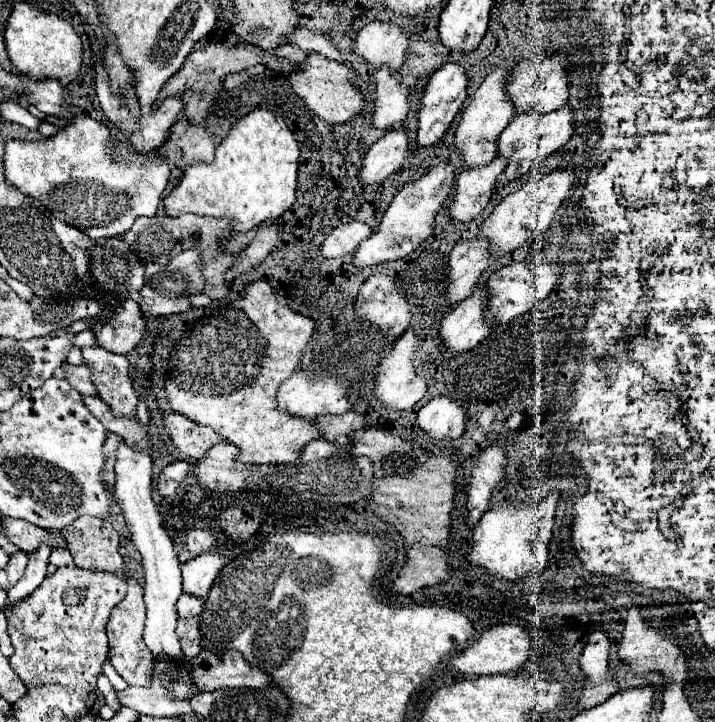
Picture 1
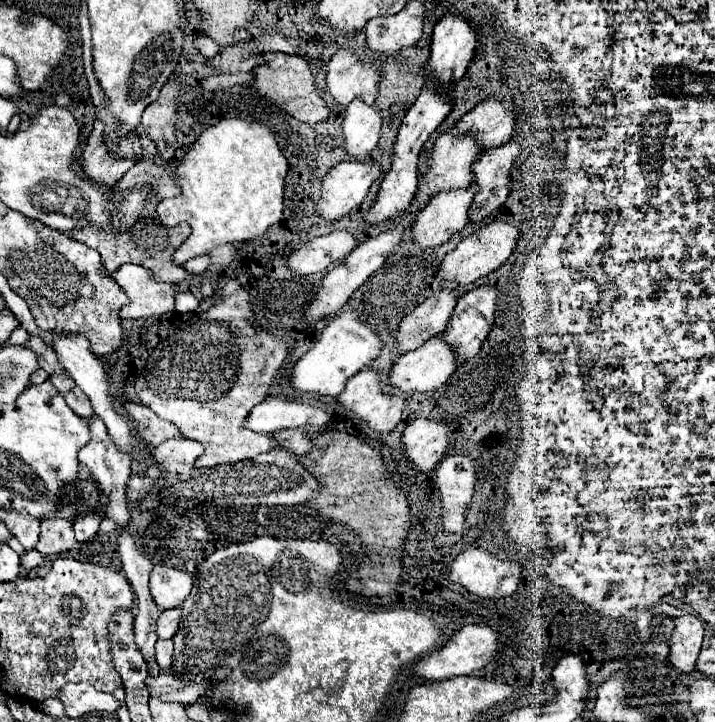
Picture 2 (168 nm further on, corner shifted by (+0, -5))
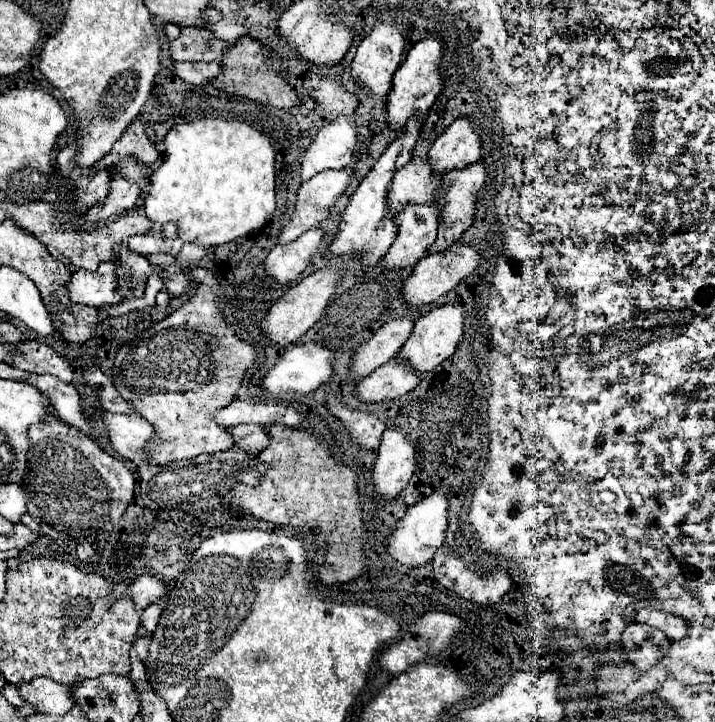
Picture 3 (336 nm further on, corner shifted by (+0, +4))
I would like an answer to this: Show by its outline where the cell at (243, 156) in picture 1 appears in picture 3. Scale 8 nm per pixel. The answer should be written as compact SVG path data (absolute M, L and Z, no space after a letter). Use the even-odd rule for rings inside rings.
M203 118L203 120L187 122L187 124L177 124L177 126L173 126L173 128L167 132L167 136L165 136L165 158L163 158L161 166L149 176L149 182L151 182L151 188L149 188L149 192L147 192L147 196L145 196L145 214L153 220L153 228L151 228L151 232L147 232L147 234L137 234L135 238L129 240L129 248L131 248L133 252L143 254L143 256L147 256L147 254L171 254L171 256L177 256L179 250L181 250L181 246L183 246L185 242L197 242L197 244L203 244L203 246L219 246L219 244L231 242L231 240L235 240L235 238L241 238L241 236L245 236L245 234L249 234L249 232L261 230L261 228L267 224L269 216L275 212L275 150L273 150L273 146L271 146L269 138L267 138L263 132L255 130L253 126L249 126L249 124L245 124L245 122L223 120L223 118ZM169 220L173 220L173 222L179 224L179 238L177 238L177 240L169 240L169 238L165 238L165 236L161 234L163 222L169 222Z

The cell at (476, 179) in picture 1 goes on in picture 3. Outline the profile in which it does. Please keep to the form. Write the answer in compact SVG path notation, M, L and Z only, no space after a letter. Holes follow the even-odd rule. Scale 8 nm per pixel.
M411 204L397 214L399 232L381 264L387 270L405 268L425 256L427 248L437 238L441 206L433 204Z

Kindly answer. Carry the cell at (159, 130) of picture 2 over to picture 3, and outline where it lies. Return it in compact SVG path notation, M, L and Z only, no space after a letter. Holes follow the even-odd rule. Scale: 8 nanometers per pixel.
M141 116L135 118L135 122L131 122L131 126L127 126L127 130L123 132L123 138L119 138L119 142L115 142L113 150L103 160L99 160L93 168L109 168L109 166L117 164L123 156L133 156L147 166L151 166L161 156L159 150L153 146L153 142L149 140L149 136L145 132L145 122Z

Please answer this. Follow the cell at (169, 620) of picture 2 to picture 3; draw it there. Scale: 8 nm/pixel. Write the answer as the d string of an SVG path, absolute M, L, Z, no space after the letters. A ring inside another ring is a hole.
M147 606L143 612L141 612L141 622L143 622L143 628L147 630L147 632L153 632L155 630L155 626L157 626L157 622L159 622L159 618L161 618L161 606Z

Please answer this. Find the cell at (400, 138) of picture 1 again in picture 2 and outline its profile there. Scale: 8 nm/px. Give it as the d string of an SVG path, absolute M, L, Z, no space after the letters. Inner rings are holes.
M347 161L347 163L337 163L322 181L321 198L315 205L315 211L319 217L325 221L335 221L345 217L351 209L359 207L361 201L365 199L369 187L373 181L379 179L379 167L373 163L363 163L363 161Z

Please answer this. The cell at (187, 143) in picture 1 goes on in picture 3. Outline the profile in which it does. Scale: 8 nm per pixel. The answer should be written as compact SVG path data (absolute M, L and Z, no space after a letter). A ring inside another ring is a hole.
M117 176L115 182L111 182L109 194L105 202L99 202L99 206L91 206L85 220L87 224L103 224L113 220L119 214L125 214L125 210L131 210L141 202L141 190L135 182L127 182L127 178Z

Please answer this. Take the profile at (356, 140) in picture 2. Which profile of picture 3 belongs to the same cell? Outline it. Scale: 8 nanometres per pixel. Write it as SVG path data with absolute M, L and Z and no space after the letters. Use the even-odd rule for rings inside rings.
M339 114L335 122L321 128L301 164L301 178L309 180L315 172L341 170L351 164L357 146L357 126L353 116Z

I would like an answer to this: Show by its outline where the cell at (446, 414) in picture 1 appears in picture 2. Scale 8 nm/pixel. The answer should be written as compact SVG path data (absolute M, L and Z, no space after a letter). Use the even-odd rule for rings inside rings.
M417 419L409 423L401 437L407 463L419 471L431 471L441 459L449 445L449 433L443 423L429 419Z

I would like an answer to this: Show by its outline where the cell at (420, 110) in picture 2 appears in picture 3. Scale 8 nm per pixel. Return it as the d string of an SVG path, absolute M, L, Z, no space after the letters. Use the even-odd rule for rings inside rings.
M411 118L411 122L397 134L397 138L387 146L387 150L375 162L373 170L359 184L359 188L355 190L355 194L351 196L351 202L347 204L347 208L343 212L343 220L339 224L337 238L331 242L327 256L363 254L363 258L361 258L363 266L375 266L383 258L383 254L387 254L389 246L393 244L393 240L397 236L397 228L399 228L395 222L395 216L389 214L387 190L391 186L391 178L395 176L395 172L401 170L411 160L421 126L423 126L423 118Z

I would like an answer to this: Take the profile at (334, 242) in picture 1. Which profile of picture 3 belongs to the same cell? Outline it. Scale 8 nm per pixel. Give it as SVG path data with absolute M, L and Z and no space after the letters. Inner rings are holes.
M313 228L289 244L275 246L265 260L265 270L279 284L297 280L299 274L311 264L311 258L321 248L323 238L325 238L325 230Z

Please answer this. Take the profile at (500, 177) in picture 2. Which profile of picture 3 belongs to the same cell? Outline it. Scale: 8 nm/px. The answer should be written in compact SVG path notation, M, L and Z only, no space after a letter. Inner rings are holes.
M483 162L471 164L471 166L463 168L463 170L449 170L447 174L443 174L443 182L449 186L449 190L445 194L445 200L441 200L443 212L441 212L441 222L439 222L439 234L437 234L435 244L429 248L429 252L445 250L453 242L457 242L461 238L461 234L473 224L477 196L479 196L479 190L487 184L487 180L489 180L489 172L487 172Z

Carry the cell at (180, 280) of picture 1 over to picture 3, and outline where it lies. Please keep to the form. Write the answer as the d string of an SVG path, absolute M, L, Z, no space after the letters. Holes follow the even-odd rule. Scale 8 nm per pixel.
M105 262L95 272L75 270L69 282L69 298L87 306L117 306L123 296L115 290L115 264Z

